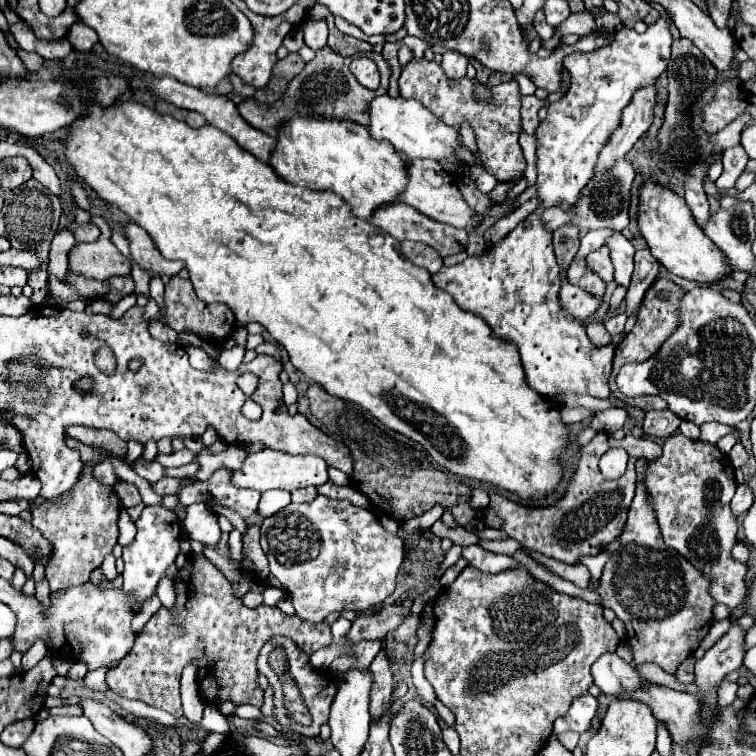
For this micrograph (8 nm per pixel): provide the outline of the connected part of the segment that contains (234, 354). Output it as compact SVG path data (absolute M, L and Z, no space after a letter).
M234 345L232 349L224 349L224 351L220 353L220 357L218 357L218 363L220 363L224 369L228 369L228 371L236 371L238 365L242 363L244 351L246 351L246 349L244 349L242 345Z

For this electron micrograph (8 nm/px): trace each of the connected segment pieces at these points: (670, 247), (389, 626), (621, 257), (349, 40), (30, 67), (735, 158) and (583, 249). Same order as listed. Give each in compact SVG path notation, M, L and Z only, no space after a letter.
M652 181L640 187L638 227L652 255L672 275L678 275L682 279L696 281L696 283L716 283L726 279L732 273L732 267L726 255L722 255L722 251L710 239L706 239L702 229L696 225L690 209L686 207L684 199L670 189L664 189Z
M384 605L374 615L358 615L348 633L350 641L382 641L390 631L394 631L410 611L402 605Z
M614 233L606 245L612 251L612 263L616 267L616 279L614 281L618 285L622 285L624 289L628 289L632 269L634 269L634 245L622 233Z
M326 19L326 21L328 21L328 27L330 27L328 45L330 45L336 53L348 57L348 55L354 55L354 53L364 51L364 49L366 49L366 51L372 51L372 49L374 49L370 43L364 43L364 41L358 41L358 39L354 39L354 37L348 37L348 35L340 33L340 31L336 29L336 25L334 25L334 19Z
M18 49L18 57L20 57L22 63L26 65L26 71L28 71L28 73L38 71L38 69L42 67L42 63L44 63L42 57L38 57L38 55L34 55L34 53L28 53L28 51L22 51L22 49Z
M736 145L736 147L724 149L722 163L724 163L724 171L722 171L722 175L718 177L716 187L718 187L718 189L732 189L732 187L734 187L734 181L736 181L736 179L740 177L740 173L746 169L748 155L746 155L746 151L744 151L740 145Z
M598 229L598 231L588 231L582 239L580 239L580 249L578 249L578 257L586 257L588 253L596 251L598 247L602 247L606 243L606 239L612 235L614 231L610 229Z

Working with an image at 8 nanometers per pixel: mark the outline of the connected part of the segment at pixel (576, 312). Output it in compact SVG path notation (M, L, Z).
M566 279L562 281L562 289L560 289L560 299L562 299L562 307L566 311L570 311L570 315L578 317L578 319L588 319L594 315L594 311L600 307L602 299L594 299L594 295L582 291L580 287L574 287L572 283L568 283Z

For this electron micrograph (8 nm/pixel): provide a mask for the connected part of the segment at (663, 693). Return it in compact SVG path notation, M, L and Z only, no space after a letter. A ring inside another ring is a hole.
M662 685L648 687L646 691L622 693L622 697L624 695L646 703L652 709L654 717L666 725L674 743L682 743L682 749L688 749L690 743L696 743L698 753L698 747L702 747L702 735L706 735L706 723L698 719L696 697Z

